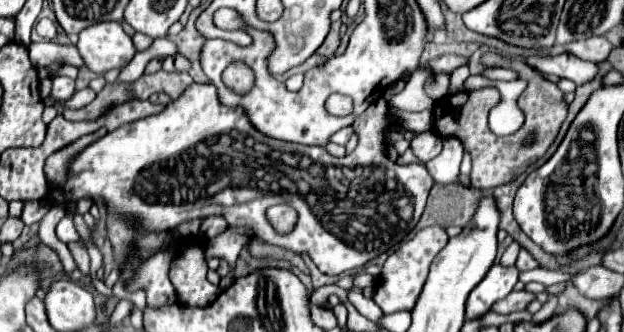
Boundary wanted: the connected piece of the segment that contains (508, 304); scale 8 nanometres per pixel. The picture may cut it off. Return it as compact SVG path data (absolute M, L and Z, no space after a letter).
M513 290L509 296L505 296L505 298L501 298L499 302L495 302L491 310L497 312L497 314L521 312L521 310L525 310L525 306L527 306L531 300L535 300L535 294L529 294L529 292L515 292L515 290Z

